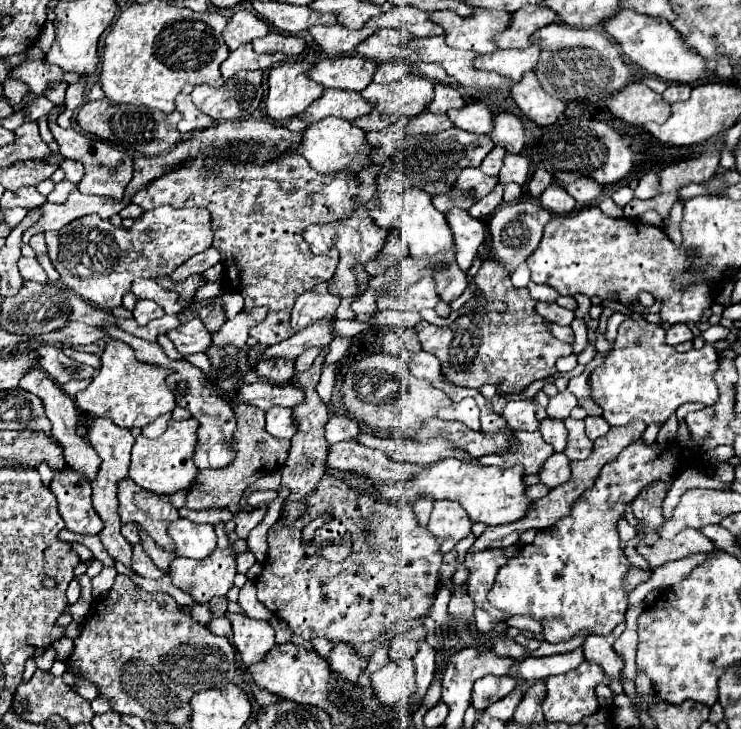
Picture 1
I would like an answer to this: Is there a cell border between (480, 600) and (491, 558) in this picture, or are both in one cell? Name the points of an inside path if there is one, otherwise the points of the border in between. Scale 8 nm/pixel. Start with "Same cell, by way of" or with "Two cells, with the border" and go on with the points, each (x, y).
Same cell, by way of (475, 579)

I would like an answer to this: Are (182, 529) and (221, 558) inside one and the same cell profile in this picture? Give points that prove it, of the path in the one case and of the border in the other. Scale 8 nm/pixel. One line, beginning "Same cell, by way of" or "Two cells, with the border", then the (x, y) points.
Two cells, with the border (177, 556), (190, 559), (207, 559), (216, 550), (217, 532), (215, 526)

